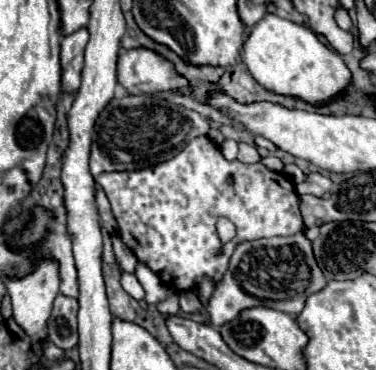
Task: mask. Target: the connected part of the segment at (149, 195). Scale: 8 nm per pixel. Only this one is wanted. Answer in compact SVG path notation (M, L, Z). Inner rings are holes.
M209 136L193 138L177 156L157 166L149 166L143 170L129 170L129 172L105 172L99 176L99 184L103 186L113 216L119 224L121 240L127 248L137 256L141 264L153 270L165 286L175 292L193 290L203 278L211 278L215 284L221 282L229 268L229 258L235 246L243 240L257 240L267 236L293 236L303 230L303 218L299 212L299 194L289 180L289 188L277 172L271 172L263 164L243 164L243 162L229 162L223 158L221 150ZM227 218L235 224L237 234L229 244L221 244L217 234L217 220Z

